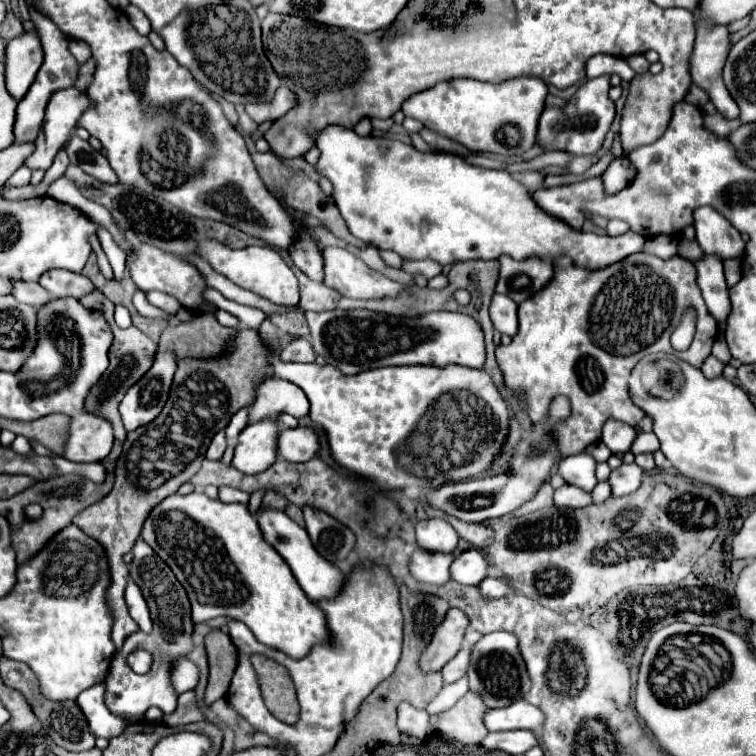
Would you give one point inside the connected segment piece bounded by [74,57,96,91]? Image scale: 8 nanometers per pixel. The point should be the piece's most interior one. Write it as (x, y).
(85, 76)

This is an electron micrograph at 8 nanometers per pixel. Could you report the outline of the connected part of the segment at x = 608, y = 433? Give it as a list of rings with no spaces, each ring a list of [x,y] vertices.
[[[610,419],[604,425],[602,443],[612,453],[626,453],[626,451],[630,451],[630,445],[634,443],[634,439],[636,439],[636,429],[630,427],[630,425],[626,425],[626,423],[620,423],[620,421]]]

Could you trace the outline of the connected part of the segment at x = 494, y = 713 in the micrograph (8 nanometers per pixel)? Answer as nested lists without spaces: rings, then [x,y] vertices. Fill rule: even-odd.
[[[520,699],[506,709],[490,709],[484,715],[484,723],[488,731],[497,731],[489,733],[508,733],[506,739],[528,739],[527,731],[506,729],[530,729],[538,733],[544,725],[544,713],[538,707]]]

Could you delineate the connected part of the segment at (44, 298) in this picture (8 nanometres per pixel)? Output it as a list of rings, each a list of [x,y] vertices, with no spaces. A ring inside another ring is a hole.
[[[12,281],[12,295],[28,305],[40,307],[50,301],[50,293],[42,289],[38,283],[28,283],[28,281]]]

